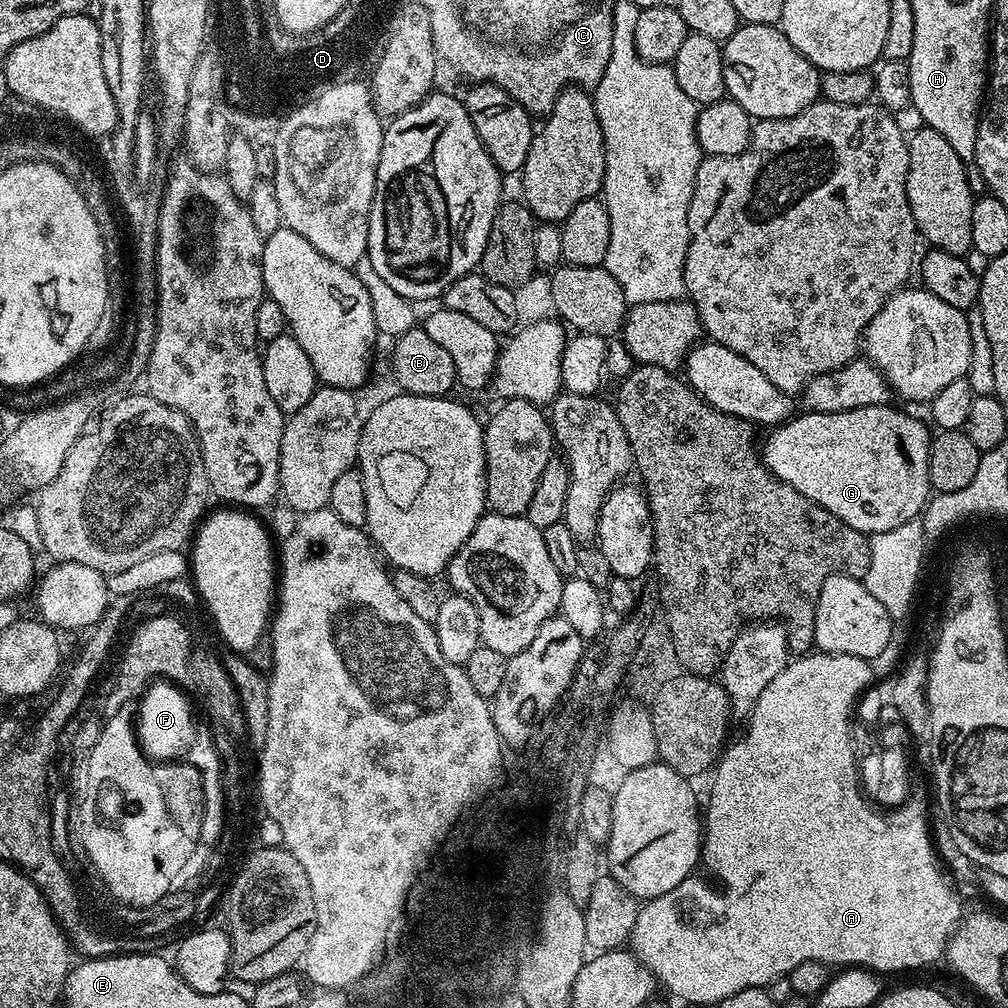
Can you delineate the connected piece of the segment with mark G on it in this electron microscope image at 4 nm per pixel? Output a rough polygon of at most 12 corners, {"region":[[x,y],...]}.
{"region":[[887,403],[775,425],[762,459],[865,534],[930,499],[929,425]]}

